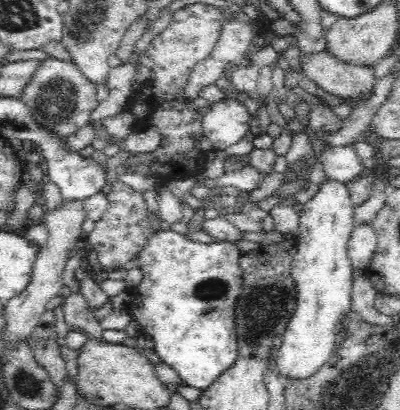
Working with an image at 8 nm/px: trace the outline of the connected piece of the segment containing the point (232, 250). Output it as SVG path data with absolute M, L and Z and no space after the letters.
M161 230L154 232L136 256L136 267L143 278L138 286L128 289L130 300L125 308L139 324L141 333L153 340L153 352L173 368L186 385L200 390L211 387L222 373L236 365L240 357L236 309L244 285L240 266L242 253L236 244L220 241L206 244L192 241L185 234Z

